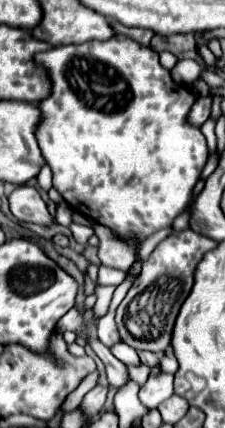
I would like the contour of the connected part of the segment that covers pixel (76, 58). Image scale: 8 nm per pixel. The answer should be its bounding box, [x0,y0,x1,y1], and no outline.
[36,35,208,347]

